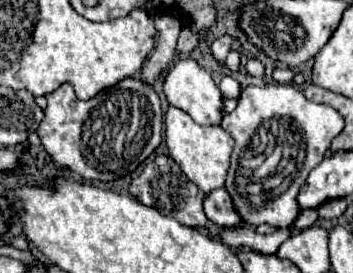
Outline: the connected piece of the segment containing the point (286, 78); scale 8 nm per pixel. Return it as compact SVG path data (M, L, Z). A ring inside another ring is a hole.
M276 68L272 72L272 78L278 84L292 84L294 82L294 76L296 76L296 70L292 70L292 68Z

